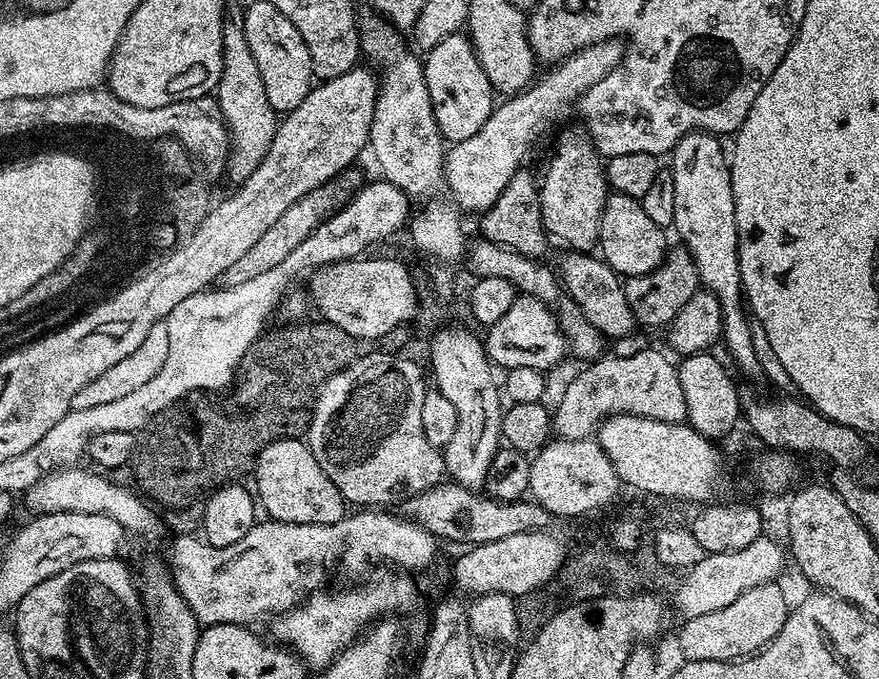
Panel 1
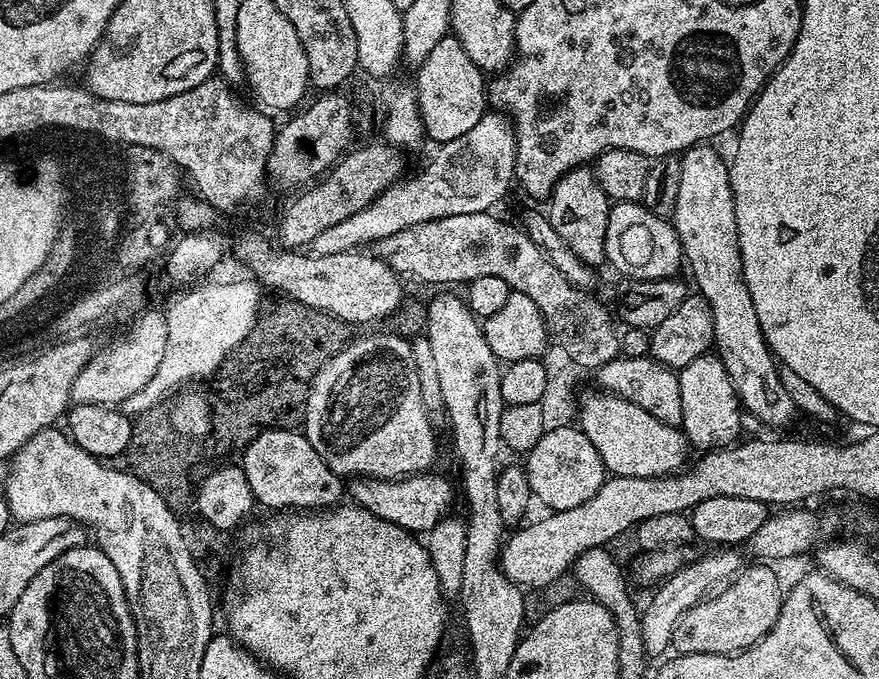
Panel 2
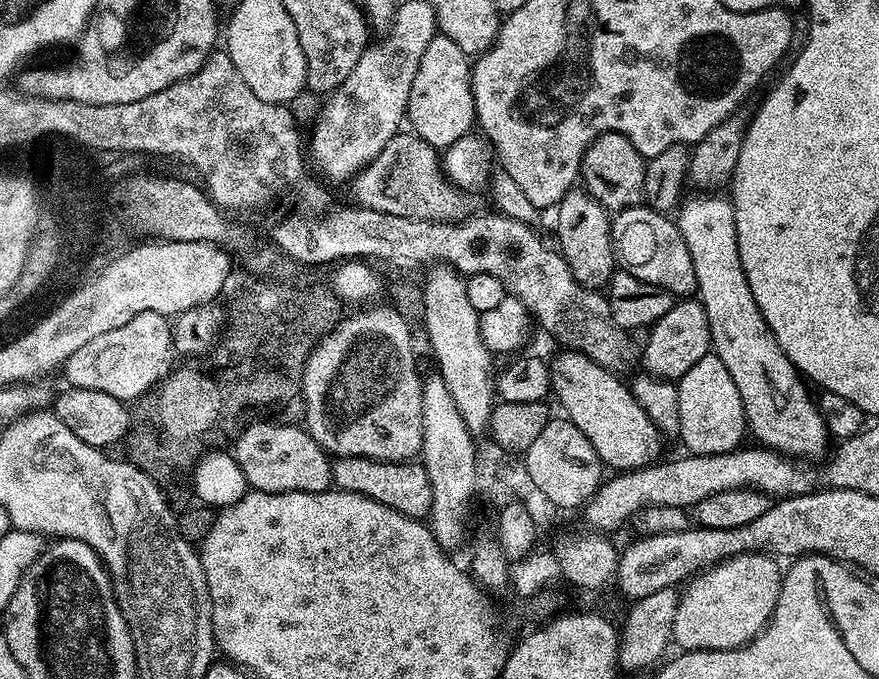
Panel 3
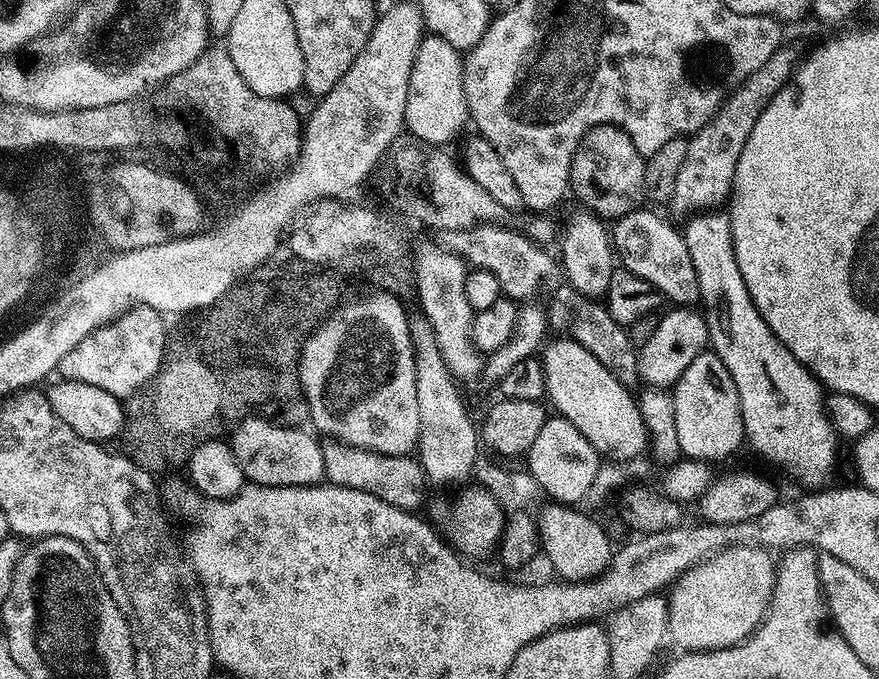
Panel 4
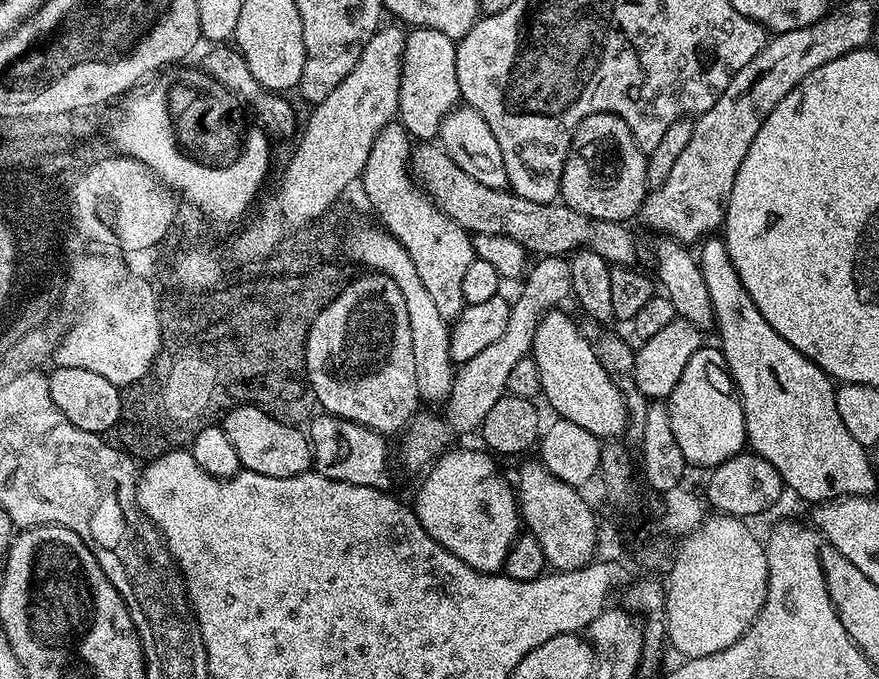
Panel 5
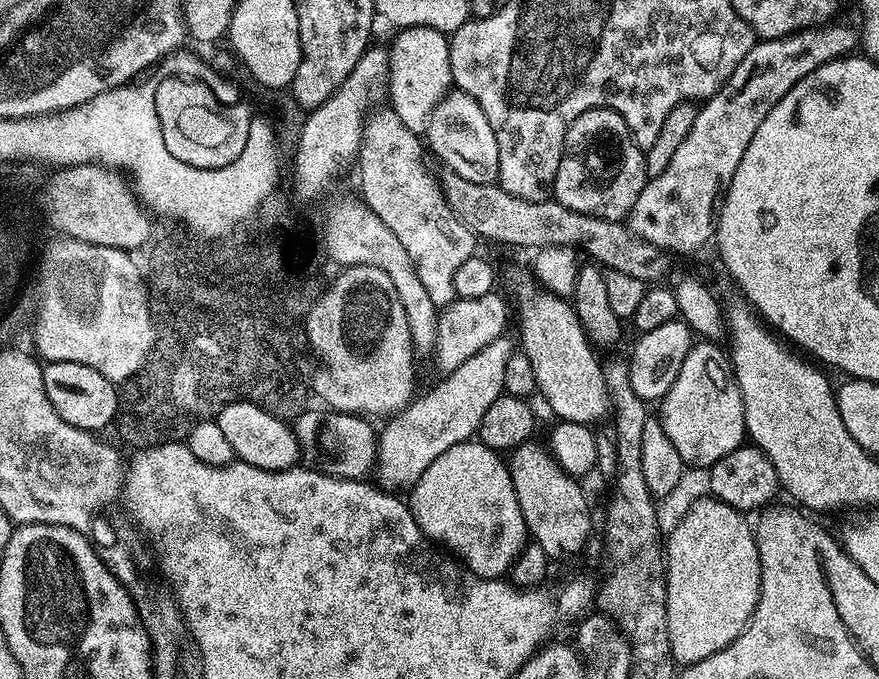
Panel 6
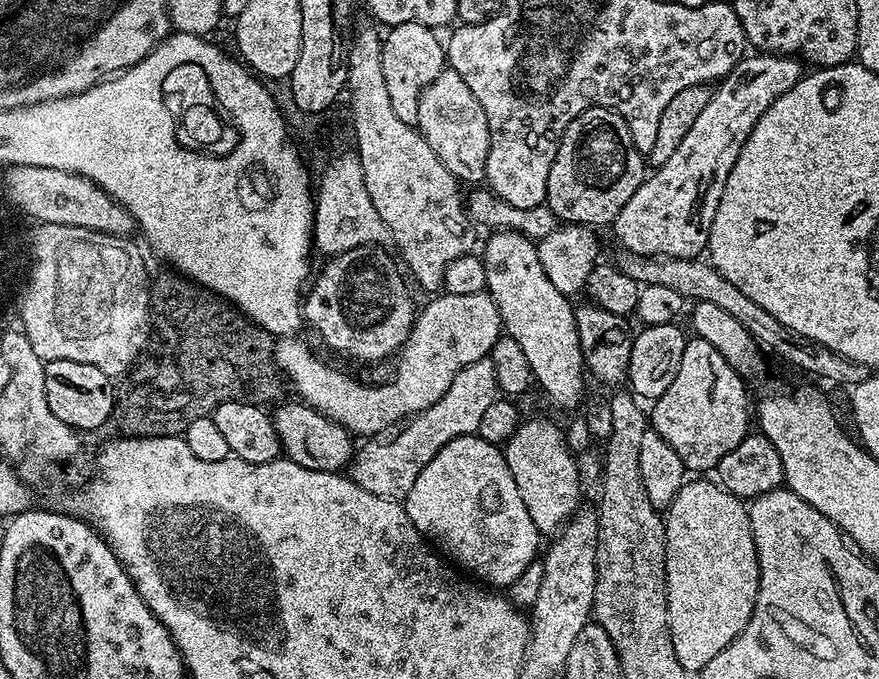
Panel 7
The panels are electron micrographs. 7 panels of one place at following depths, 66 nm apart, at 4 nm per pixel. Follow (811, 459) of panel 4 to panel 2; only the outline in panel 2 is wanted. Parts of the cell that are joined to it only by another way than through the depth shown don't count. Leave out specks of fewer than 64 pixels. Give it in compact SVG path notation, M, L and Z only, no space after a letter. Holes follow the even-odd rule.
M711 143L696 144L680 156L682 178L678 182L678 202L670 223L680 239L683 259L692 267L691 283L706 298L710 314L714 314L714 352L726 366L726 374L736 387L740 403L756 420L780 428L797 415L786 386L780 381L780 368L758 322L754 298L746 286L742 270L742 254L738 246L738 226L734 214L729 165L712 149Z

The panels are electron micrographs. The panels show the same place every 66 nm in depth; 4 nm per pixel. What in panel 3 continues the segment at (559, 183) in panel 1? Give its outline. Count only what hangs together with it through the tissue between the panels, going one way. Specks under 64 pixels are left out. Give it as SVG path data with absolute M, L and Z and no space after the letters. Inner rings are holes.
M583 190L567 192L554 209L556 215L556 240L558 251L570 266L574 278L584 288L603 289L612 279L612 273L617 271L616 252L612 248L612 220L607 208L603 208L594 197Z

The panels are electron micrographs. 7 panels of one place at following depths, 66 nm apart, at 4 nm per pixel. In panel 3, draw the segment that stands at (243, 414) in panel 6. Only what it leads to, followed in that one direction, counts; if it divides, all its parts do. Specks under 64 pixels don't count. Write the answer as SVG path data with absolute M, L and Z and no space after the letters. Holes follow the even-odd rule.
M252 428L242 441L234 444L234 455L249 489L257 492L327 492L333 487L332 460L329 453L308 433L286 428Z

